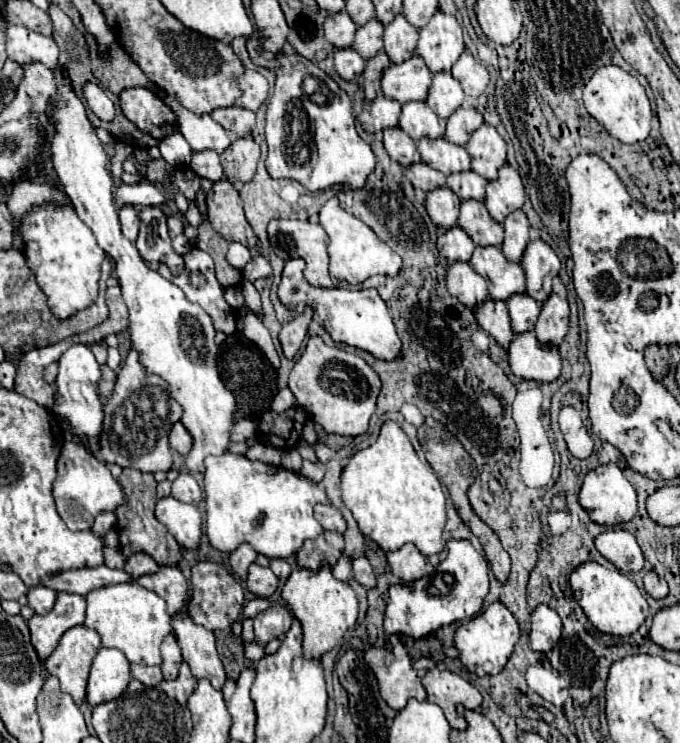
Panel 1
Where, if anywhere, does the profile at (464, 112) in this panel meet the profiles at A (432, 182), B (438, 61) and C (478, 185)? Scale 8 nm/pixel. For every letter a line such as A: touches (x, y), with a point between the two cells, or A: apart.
A: apart
B: apart
C: apart

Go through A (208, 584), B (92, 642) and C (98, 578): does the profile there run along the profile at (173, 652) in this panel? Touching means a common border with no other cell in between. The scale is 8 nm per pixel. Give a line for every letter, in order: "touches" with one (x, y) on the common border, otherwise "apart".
A: apart
B: apart
C: apart

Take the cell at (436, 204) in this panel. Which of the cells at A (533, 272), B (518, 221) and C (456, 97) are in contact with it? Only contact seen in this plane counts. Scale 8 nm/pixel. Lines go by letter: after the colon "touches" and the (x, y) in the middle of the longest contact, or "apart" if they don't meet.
A: apart
B: apart
C: apart

